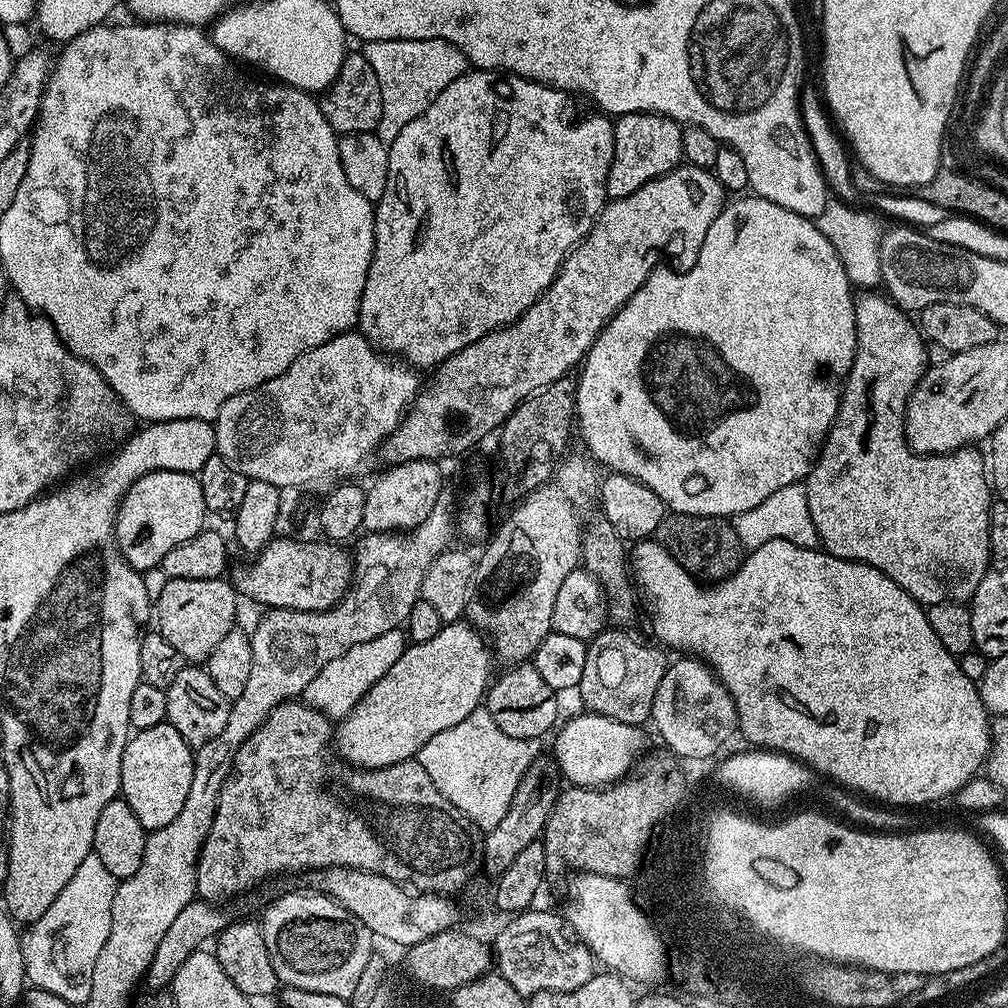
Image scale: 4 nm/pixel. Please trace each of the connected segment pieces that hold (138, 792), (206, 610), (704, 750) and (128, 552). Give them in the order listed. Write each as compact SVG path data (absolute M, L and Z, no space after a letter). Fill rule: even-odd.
M167 722L133 731L122 750L120 796L148 832L174 822L182 810L194 778L194 750Z
M224 578L169 579L154 602L155 627L186 662L206 662L214 646L218 646L223 636L237 627L236 600L236 589Z
M699 658L673 659L668 665L662 683L658 685L658 694L654 694L654 706L650 717L651 727L656 727L658 735L673 757L684 760L708 760L728 739L738 732L736 707L726 690L726 686L716 678L715 672Z
M162 470L151 472L134 482L116 509L116 544L124 561L144 573L160 566L162 558L186 538L194 538L205 527L206 509L199 479L190 472Z

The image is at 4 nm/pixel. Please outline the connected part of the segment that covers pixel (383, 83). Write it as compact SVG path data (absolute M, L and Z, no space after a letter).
M442 39L369 40L362 48L374 69L382 91L382 115L375 134L383 144L392 144L407 122L425 112L430 104L456 78L467 71L468 63L452 44Z

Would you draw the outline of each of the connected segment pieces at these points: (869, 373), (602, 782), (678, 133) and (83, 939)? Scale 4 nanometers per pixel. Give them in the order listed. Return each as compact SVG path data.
M872 290L865 291L855 297L856 301L856 353L854 362L848 371L848 377L844 380L844 386L840 393L840 405L838 414L834 418L832 428L828 432L828 439L820 447L820 455L812 466L811 472L806 477L808 489L808 501L810 502L810 516L814 518L814 526L820 535L820 544L823 551L829 552L843 560L854 560L858 564L868 564L874 570L886 574L906 594L910 594L922 606L937 604L954 600L957 602L971 601L974 590L978 590L978 582L988 573L992 551L990 550L990 522L989 510L994 503L994 492L990 487L990 472L986 467L986 456L979 452L979 447L969 446L959 448L957 452L945 452L938 456L923 456L915 452L904 437L904 415L908 409L908 399L920 383L922 373L929 367L929 349L926 341L917 325L910 321L909 313L903 308L896 307L887 295L875 296L877 293Z
M585 711L583 715L565 724L563 721L555 733L556 760L560 763L560 772L568 779L569 785L577 788L599 788L614 784L618 778L633 771L638 757L645 751L644 736L640 733L643 731L631 724L598 716L595 712Z
M635 112L615 117L614 158L606 178L604 191L608 200L626 198L626 194L634 194L646 182L657 180L667 172L673 172L684 160L682 150L682 134L684 128L668 116L660 116L656 112Z
M96 855L82 858L82 866L74 870L74 878L66 882L62 894L54 898L50 910L46 910L46 914L42 914L42 918L33 924L27 925L23 933L20 945L24 955L24 975L31 987L46 990L70 1006L83 1006L88 1001L94 978L94 962L98 962L98 954L102 954L102 946L106 946L106 938L110 938L110 910L114 906L117 883L117 878L106 870Z

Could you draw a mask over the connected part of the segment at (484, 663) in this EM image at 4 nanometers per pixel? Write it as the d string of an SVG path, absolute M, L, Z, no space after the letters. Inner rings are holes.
M467 622L445 623L444 627L438 630L438 634L434 634L434 638L430 638L430 642L422 642L421 644L409 643L404 649L402 658L398 658L398 662L394 662L394 666L390 666L390 670L387 674L378 677L374 682L374 686L352 707L352 711L335 725L335 751L341 760L357 768L385 768L386 766L394 766L403 760L411 760L419 757L422 746L426 746L426 742L430 742L430 738L434 738L434 734L442 734L442 730L458 728L462 722L462 718L466 718L470 715L475 708L481 707L482 701L485 699L490 687L490 681L494 676L492 664L494 665L494 656L490 651L489 645L486 643L485 637L477 632L471 624Z

